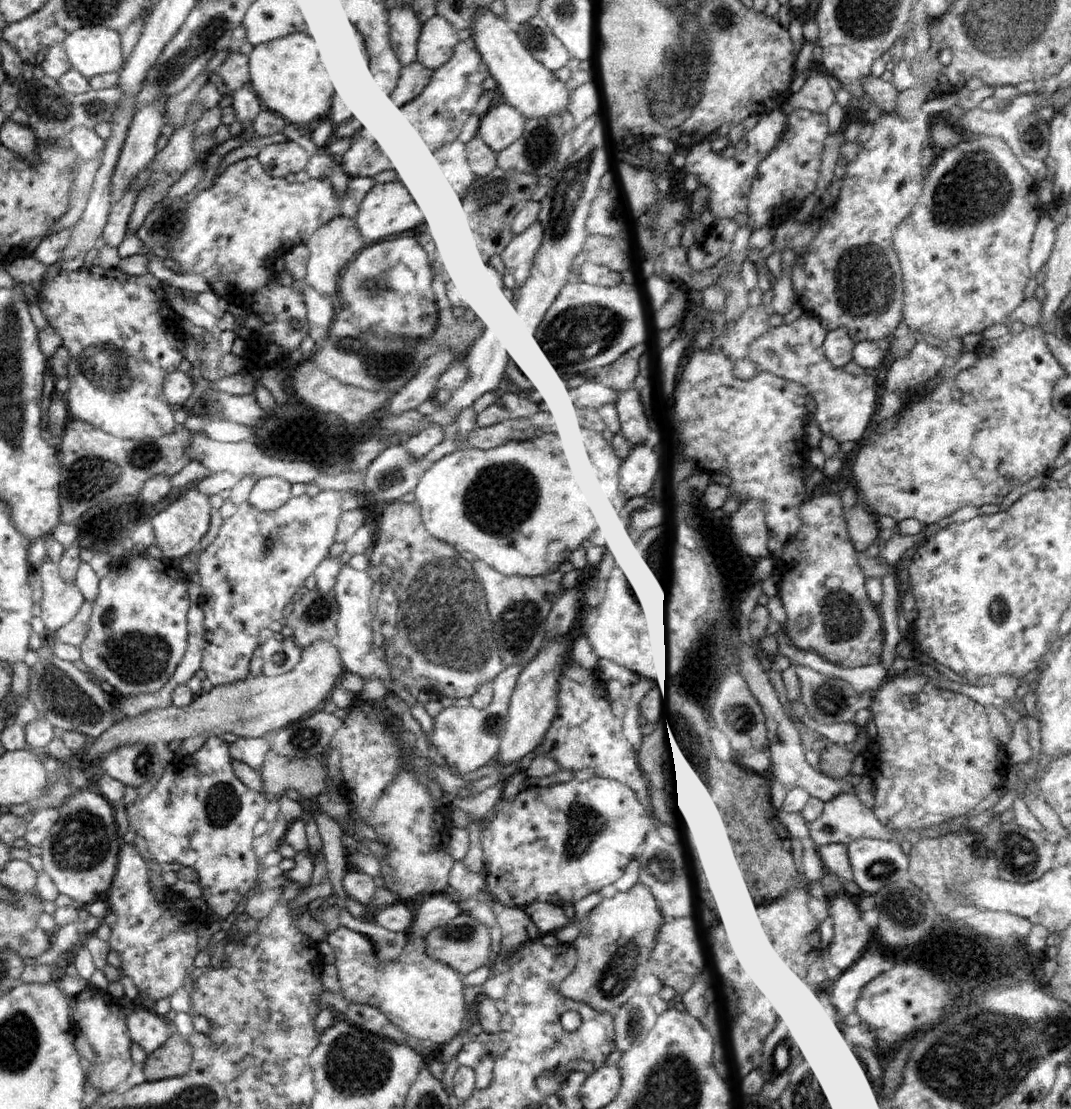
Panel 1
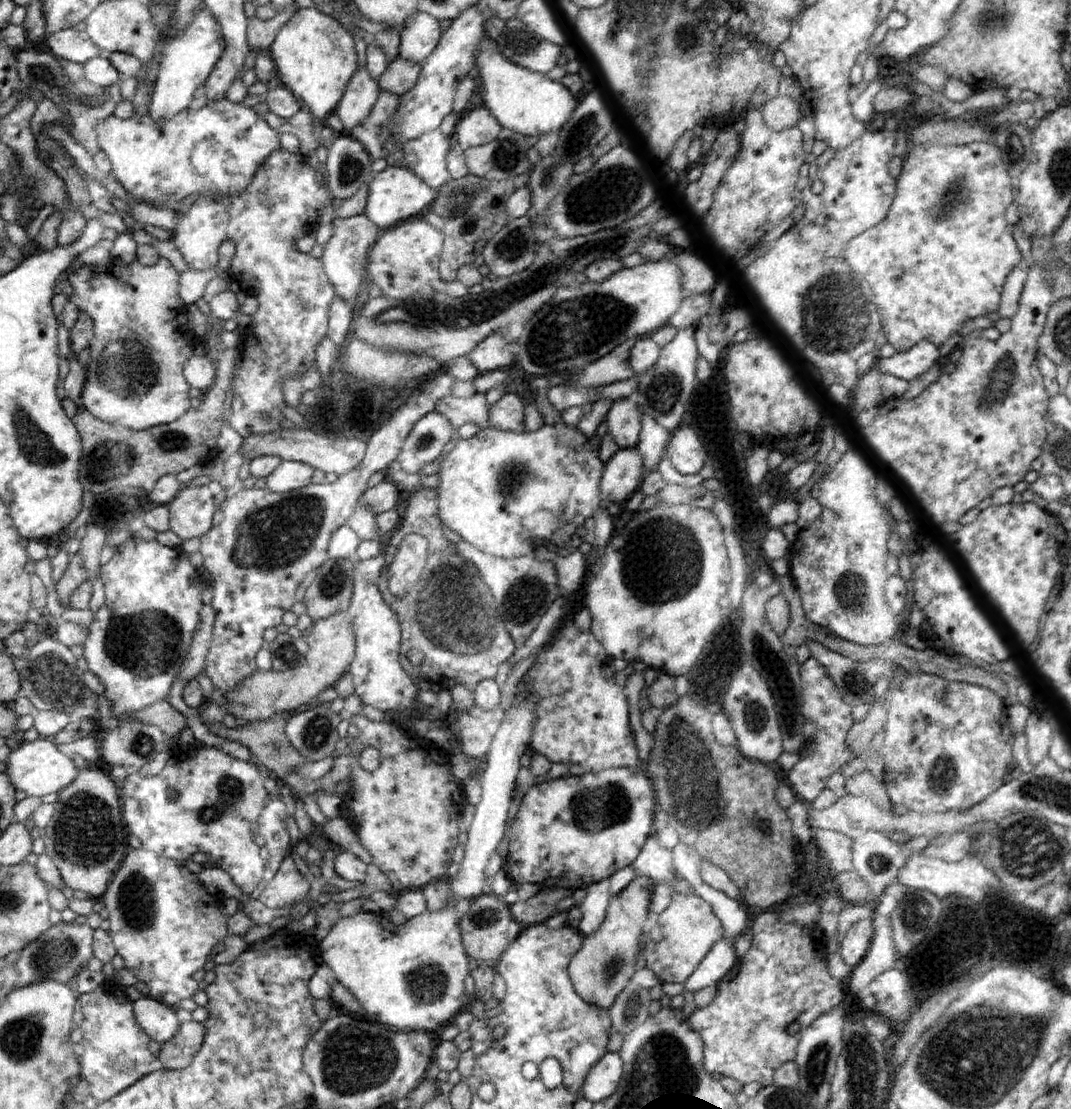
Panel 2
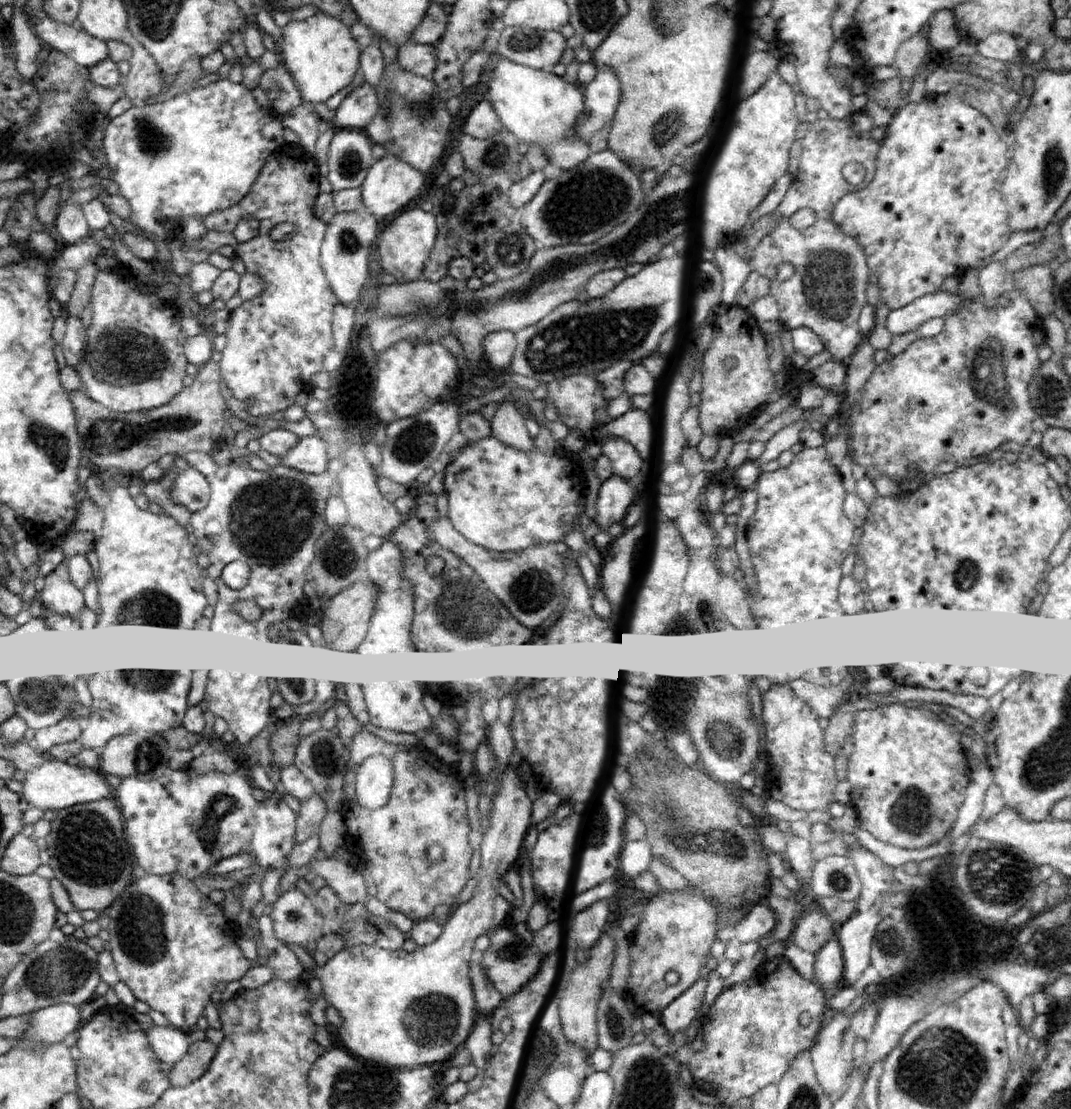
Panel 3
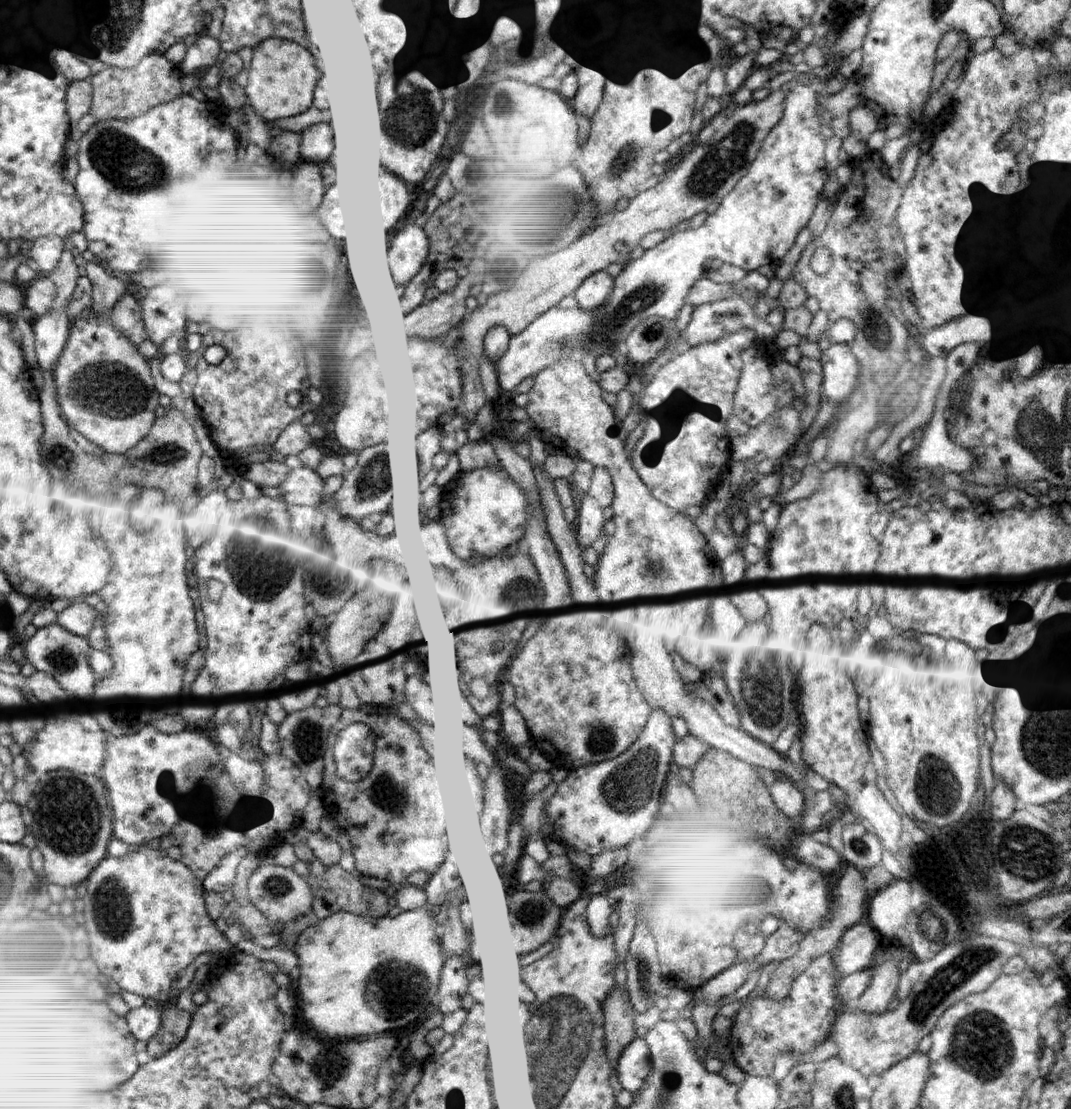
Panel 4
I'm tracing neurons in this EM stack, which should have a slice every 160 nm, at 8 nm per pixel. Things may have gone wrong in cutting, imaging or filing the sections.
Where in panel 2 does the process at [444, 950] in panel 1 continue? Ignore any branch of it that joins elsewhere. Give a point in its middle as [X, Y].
[484, 928]

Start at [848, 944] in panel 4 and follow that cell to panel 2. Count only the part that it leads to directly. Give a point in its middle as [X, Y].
[854, 947]

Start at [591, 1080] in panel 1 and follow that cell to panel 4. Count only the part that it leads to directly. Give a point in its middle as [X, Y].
[633, 1068]

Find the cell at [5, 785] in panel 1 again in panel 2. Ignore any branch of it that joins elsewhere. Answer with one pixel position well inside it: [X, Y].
[39, 769]

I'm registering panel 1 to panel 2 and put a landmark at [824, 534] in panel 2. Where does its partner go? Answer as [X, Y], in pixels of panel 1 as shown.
[795, 546]

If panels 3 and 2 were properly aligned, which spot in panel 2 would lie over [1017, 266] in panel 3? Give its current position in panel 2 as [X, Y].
[1018, 300]

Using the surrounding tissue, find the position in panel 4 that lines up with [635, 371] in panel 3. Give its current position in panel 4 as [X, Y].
[619, 369]

